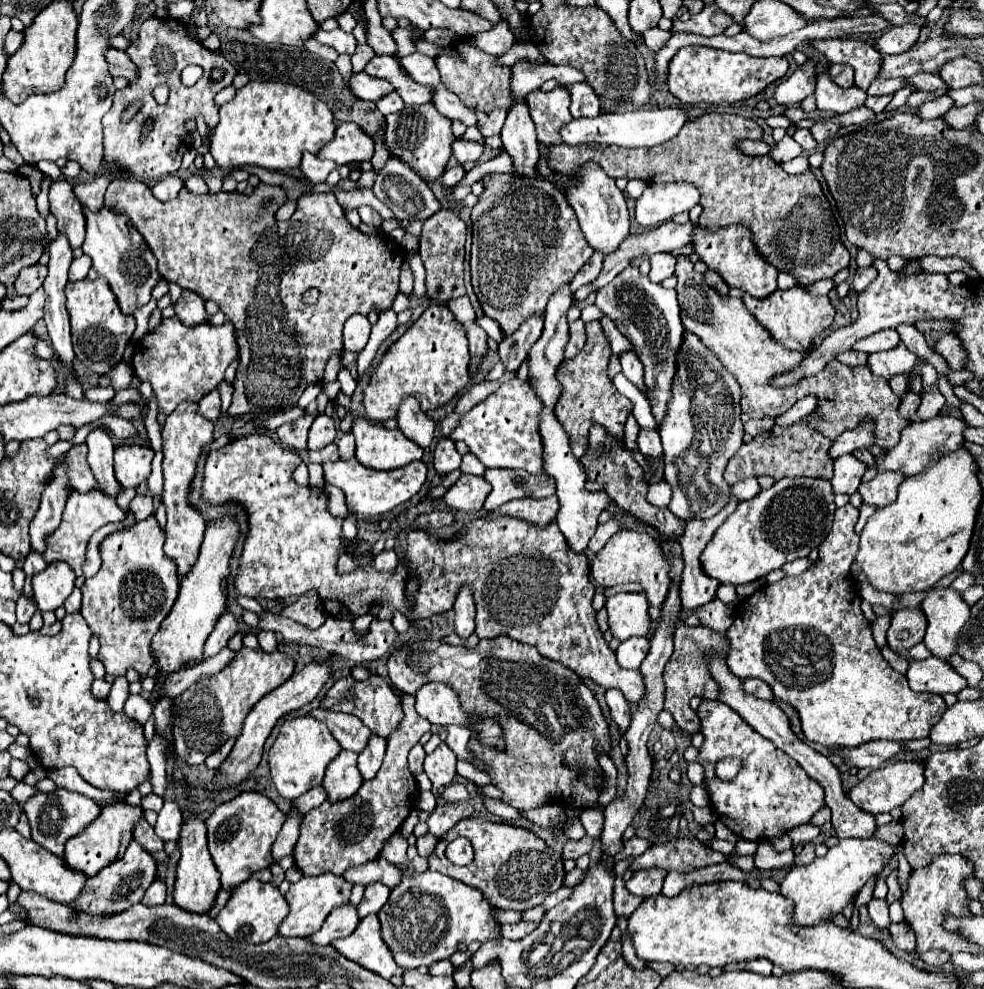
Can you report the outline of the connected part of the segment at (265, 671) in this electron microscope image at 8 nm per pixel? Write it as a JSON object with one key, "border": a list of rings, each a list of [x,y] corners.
{"border":[[[242,647],[238,657],[220,675],[190,685],[176,701],[174,753],[188,765],[200,765],[230,737],[238,737],[250,709],[294,673],[294,661],[284,653],[266,653]]]}

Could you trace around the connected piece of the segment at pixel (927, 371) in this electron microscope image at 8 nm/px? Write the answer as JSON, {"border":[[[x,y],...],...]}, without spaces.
{"border":[[[924,364],[921,369],[922,383],[925,388],[936,388],[938,372],[930,364]]]}

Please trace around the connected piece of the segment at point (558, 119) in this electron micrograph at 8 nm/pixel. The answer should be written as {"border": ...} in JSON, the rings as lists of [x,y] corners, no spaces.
{"border":[[[556,87],[548,93],[536,89],[528,95],[528,107],[530,107],[532,121],[536,125],[538,141],[546,145],[560,143],[560,135],[558,135],[560,125],[572,121],[572,115],[568,111],[570,93],[562,87]]]}

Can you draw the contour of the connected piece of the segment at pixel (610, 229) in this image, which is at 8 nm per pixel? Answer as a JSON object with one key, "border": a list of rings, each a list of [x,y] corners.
{"border":[[[540,159],[538,167],[540,167],[540,177],[542,179],[552,181],[554,185],[558,185],[566,191],[568,203],[576,211],[582,233],[584,233],[586,241],[594,247],[594,251],[598,251],[602,255],[614,253],[620,247],[620,243],[630,235],[626,199],[624,199],[624,193],[614,185],[614,179],[608,179],[608,175],[598,165],[584,165],[584,169],[578,169],[576,175],[574,175],[578,179],[578,183],[570,187],[570,185],[560,185],[560,183],[554,181],[554,171],[548,169],[546,159]]]}

